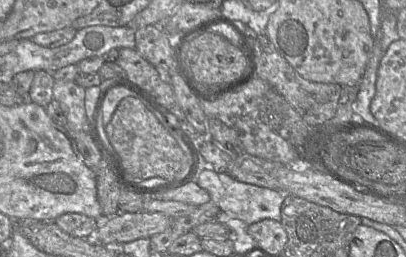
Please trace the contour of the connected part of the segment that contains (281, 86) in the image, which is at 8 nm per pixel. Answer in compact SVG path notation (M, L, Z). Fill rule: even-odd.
M257 35L254 44L249 44L250 55L256 69L256 75L266 81L270 88L282 95L310 126L326 124L336 114L342 86L335 83L319 83L303 78L277 52L266 35Z

